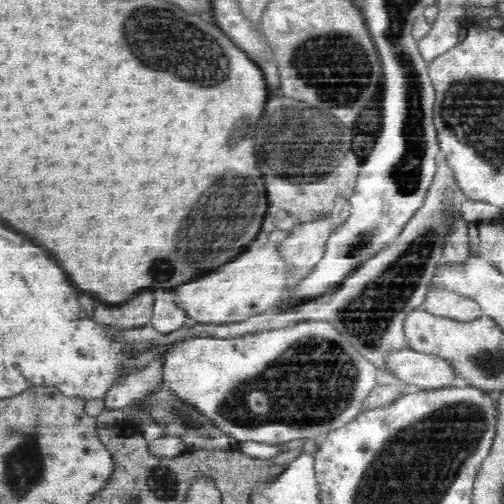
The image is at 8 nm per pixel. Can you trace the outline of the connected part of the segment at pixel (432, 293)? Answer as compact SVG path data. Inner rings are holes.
M430 289L421 308L437 317L461 322L476 320L484 315L474 300L446 289Z

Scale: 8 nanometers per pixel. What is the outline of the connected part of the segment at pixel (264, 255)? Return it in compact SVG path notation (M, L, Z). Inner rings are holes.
M253 240L236 260L218 267L216 272L189 280L173 289L174 303L178 303L188 317L202 324L230 324L251 316L272 311L286 294L288 263L280 258L278 243Z

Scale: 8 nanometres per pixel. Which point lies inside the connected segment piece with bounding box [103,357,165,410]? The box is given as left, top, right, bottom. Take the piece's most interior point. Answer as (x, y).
(135, 386)

